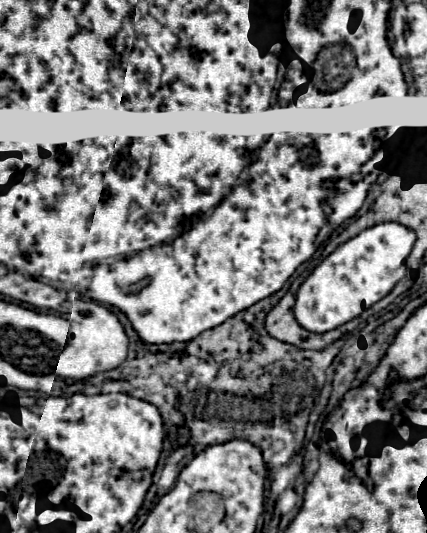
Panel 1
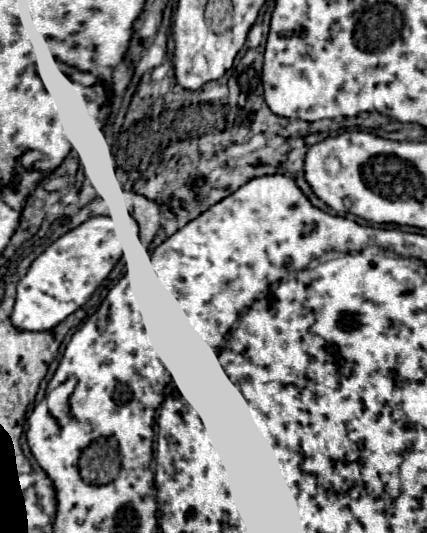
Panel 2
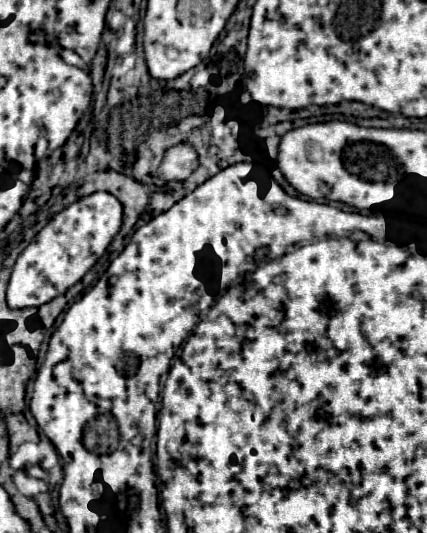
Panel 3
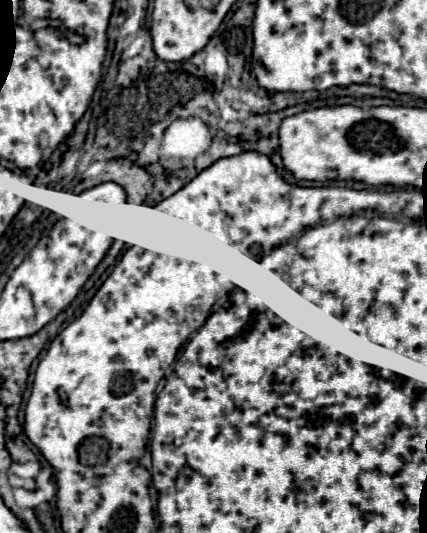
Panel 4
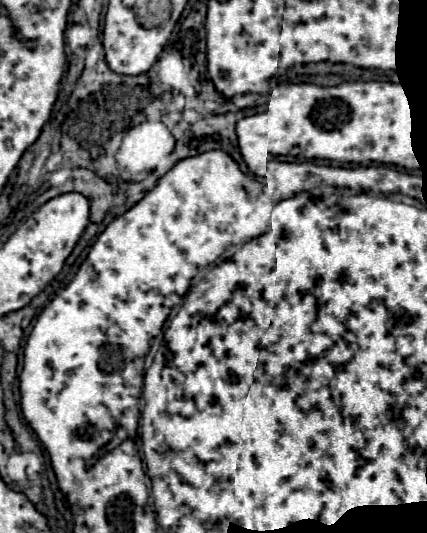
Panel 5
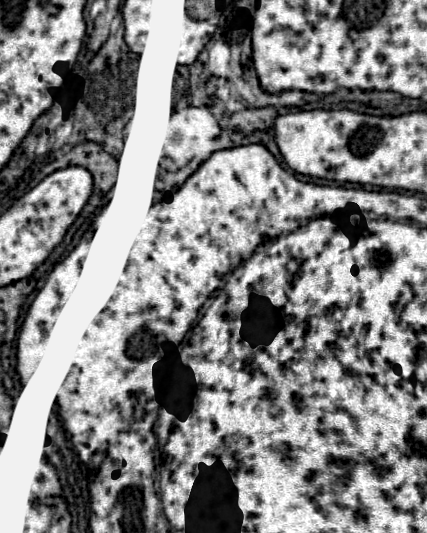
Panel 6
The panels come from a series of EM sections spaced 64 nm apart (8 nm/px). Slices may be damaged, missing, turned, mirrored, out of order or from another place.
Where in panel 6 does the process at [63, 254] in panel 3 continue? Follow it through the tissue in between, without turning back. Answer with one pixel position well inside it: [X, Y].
[42, 217]

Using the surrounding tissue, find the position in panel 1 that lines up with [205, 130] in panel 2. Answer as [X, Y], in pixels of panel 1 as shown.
[226, 395]

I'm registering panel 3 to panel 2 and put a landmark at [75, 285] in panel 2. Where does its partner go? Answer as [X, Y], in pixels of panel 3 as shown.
[76, 256]

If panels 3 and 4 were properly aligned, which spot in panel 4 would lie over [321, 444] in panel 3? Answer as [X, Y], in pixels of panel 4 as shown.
[319, 450]

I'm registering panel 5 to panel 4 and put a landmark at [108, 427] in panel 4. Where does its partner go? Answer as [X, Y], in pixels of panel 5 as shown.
[100, 405]

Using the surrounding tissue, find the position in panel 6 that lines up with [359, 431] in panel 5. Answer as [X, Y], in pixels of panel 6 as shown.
[380, 460]

